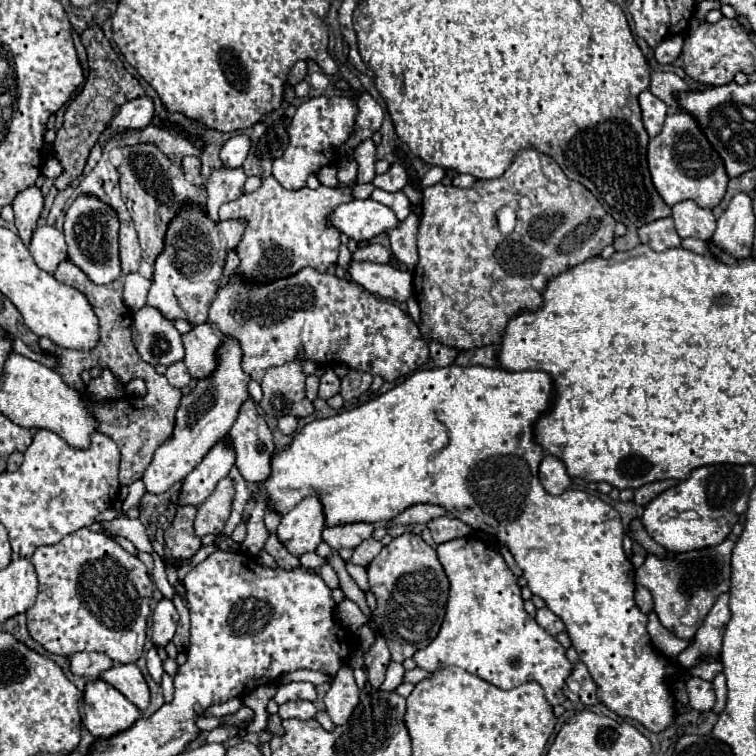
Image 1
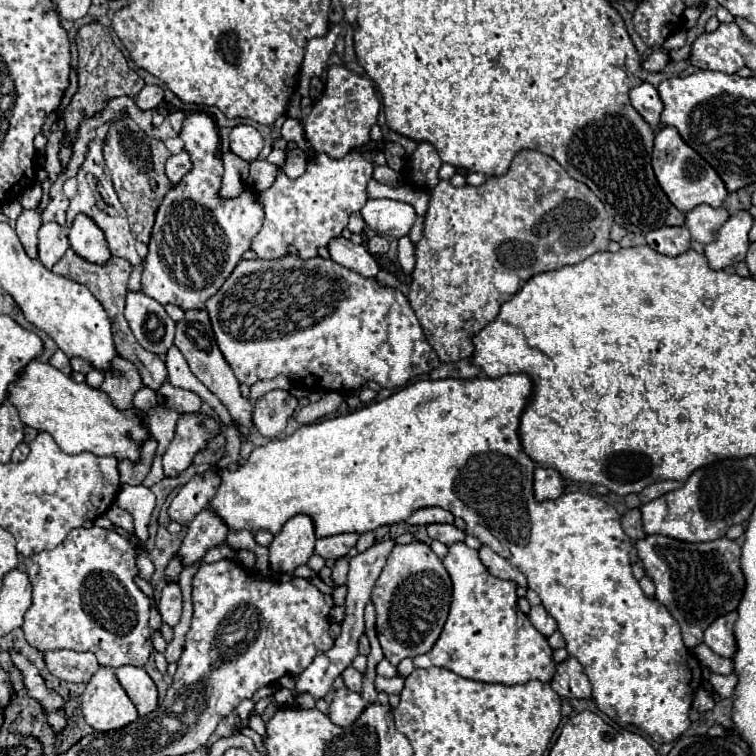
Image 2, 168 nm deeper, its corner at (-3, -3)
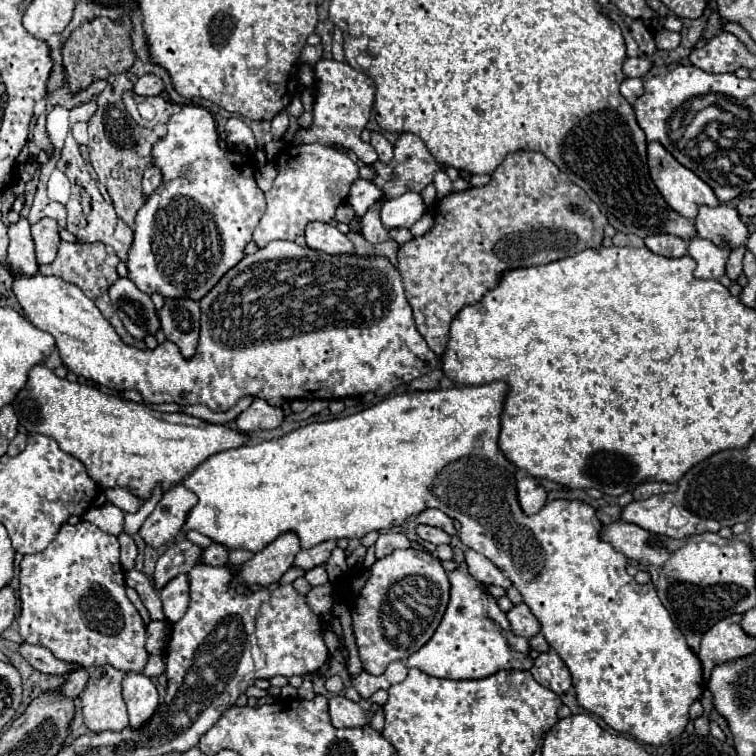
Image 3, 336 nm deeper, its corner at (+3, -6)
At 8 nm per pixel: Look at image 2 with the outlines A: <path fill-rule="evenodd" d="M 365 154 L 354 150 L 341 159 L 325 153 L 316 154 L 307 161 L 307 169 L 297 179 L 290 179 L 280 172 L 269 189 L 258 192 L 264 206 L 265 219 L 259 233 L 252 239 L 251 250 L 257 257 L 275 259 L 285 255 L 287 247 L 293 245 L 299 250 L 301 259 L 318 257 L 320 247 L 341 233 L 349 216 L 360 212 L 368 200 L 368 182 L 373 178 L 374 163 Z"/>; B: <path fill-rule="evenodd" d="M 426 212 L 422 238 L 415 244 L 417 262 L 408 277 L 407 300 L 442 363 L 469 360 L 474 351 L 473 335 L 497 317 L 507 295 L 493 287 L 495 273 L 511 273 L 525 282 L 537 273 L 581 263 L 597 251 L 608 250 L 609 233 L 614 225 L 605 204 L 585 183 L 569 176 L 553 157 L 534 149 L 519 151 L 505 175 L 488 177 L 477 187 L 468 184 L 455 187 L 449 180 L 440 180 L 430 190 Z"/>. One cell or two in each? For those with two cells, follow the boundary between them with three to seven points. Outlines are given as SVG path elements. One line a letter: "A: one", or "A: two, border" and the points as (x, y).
A: one
B: one

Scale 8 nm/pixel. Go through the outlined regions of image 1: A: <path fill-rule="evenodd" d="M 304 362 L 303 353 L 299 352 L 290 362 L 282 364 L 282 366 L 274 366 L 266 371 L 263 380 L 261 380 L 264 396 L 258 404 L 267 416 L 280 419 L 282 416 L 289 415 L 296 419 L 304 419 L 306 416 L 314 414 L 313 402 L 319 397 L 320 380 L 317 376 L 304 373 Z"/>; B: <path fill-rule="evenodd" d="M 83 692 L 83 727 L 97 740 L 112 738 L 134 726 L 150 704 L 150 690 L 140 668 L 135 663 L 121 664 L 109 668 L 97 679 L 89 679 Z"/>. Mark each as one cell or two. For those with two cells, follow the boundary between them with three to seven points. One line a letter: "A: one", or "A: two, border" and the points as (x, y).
A: two, border (307, 375), (304, 387), (305, 395), (312, 402)
B: two, border (98, 679), (103, 679), (113, 685), (141, 711)

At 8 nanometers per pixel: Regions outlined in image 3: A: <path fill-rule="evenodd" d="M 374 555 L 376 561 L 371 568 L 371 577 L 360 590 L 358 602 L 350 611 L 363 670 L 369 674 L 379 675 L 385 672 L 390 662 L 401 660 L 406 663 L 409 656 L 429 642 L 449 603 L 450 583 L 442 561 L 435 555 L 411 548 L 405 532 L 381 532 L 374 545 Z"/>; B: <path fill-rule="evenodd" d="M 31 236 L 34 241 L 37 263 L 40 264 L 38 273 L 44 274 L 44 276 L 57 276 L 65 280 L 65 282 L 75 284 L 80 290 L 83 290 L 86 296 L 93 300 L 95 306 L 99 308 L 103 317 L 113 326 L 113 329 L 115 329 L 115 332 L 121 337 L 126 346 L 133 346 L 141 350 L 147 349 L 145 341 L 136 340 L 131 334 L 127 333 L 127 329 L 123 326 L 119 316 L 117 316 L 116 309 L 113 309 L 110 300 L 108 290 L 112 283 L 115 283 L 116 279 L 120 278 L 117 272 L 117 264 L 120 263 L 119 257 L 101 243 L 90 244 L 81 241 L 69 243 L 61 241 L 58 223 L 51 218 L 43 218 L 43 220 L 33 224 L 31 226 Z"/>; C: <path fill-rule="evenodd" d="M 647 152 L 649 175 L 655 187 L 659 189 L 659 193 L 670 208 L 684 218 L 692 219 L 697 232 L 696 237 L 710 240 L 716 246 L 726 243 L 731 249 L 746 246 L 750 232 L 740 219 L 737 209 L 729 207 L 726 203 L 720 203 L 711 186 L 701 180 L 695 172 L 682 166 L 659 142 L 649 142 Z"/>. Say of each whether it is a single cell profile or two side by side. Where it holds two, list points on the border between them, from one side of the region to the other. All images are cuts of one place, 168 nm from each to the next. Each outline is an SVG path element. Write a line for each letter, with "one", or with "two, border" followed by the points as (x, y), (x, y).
A: two, border (409, 547), (396, 548), (376, 560)
B: two, border (61, 241), (54, 259), (49, 263), (40, 265)
C: two, border (720, 203), (714, 206), (702, 204), (692, 219)

